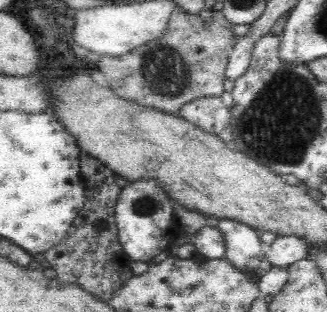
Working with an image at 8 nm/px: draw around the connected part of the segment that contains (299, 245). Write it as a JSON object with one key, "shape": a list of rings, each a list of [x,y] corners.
{"shape":[[[296,235],[277,236],[266,247],[264,256],[272,267],[288,268],[291,264],[306,258],[309,253],[308,241]]]}

